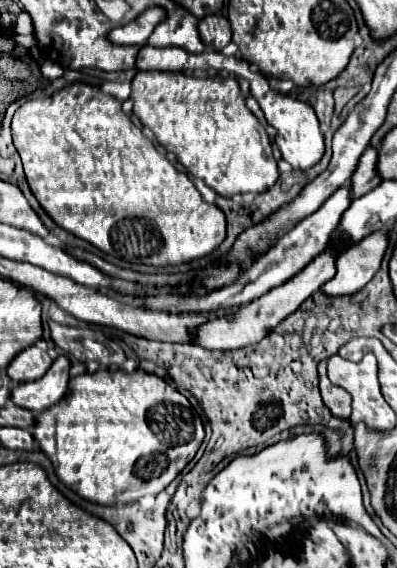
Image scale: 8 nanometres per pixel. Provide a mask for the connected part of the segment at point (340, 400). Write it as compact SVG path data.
M319 362L319 376L321 376L321 396L323 402L335 416L349 418L351 416L351 394L341 386L335 386L327 378L327 362Z

